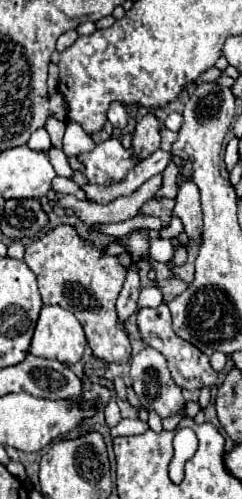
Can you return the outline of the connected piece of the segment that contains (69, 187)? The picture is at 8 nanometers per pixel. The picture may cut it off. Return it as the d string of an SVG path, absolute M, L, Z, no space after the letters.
M56 175L56 177L52 179L52 189L54 189L56 193L62 193L62 195L72 193L72 195L76 195L78 199L86 199L84 191L82 191L72 179L66 179L66 177L60 177L60 175Z

